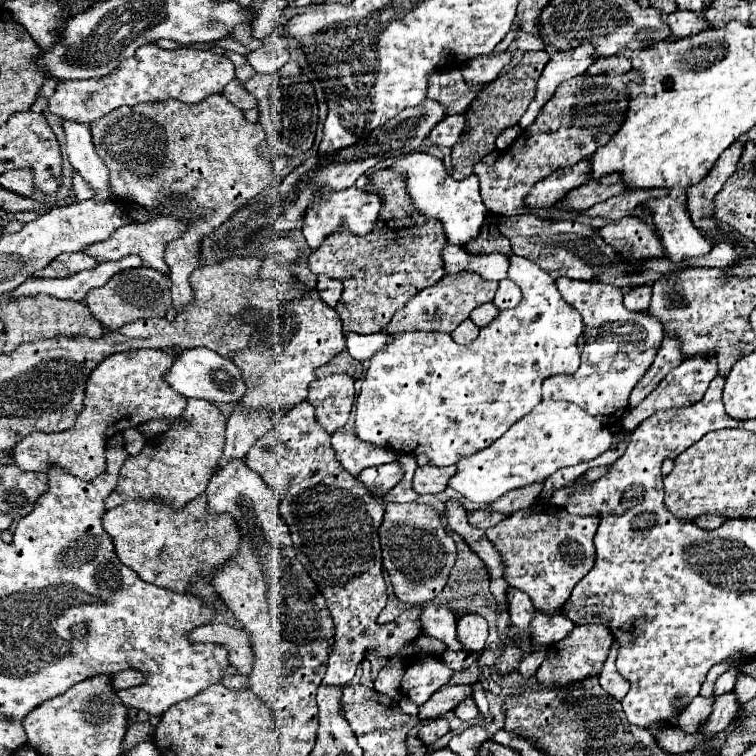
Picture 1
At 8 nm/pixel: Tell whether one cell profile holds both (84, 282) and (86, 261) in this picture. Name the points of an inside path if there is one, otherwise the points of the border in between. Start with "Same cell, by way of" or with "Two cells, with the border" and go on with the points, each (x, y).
Two cells, with the border (34, 276), (36, 278), (64, 279), (79, 274), (81, 271), (94, 269), (98, 265), (98, 263)

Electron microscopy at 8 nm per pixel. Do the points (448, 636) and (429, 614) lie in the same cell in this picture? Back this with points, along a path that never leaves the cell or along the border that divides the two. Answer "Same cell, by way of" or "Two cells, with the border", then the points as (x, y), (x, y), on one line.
Same cell, by way of (446, 620)

